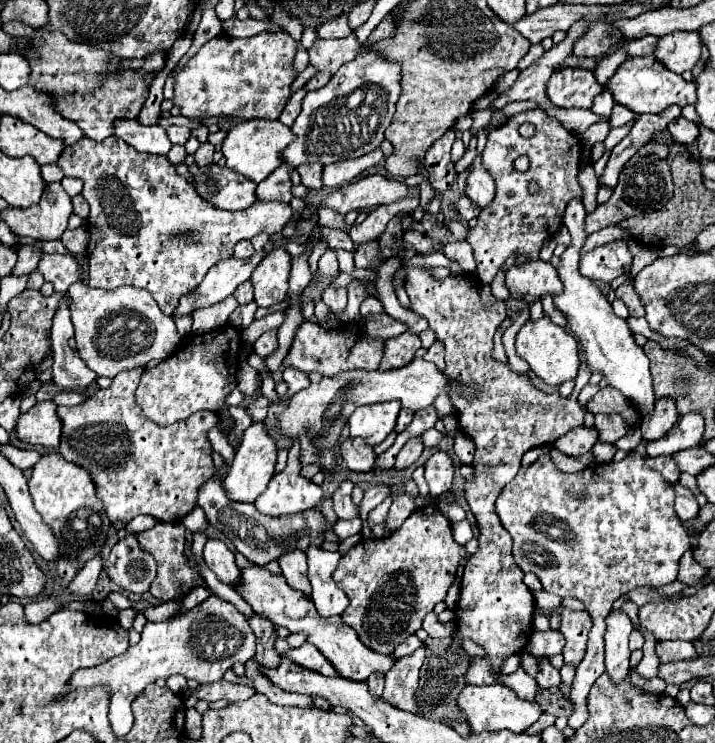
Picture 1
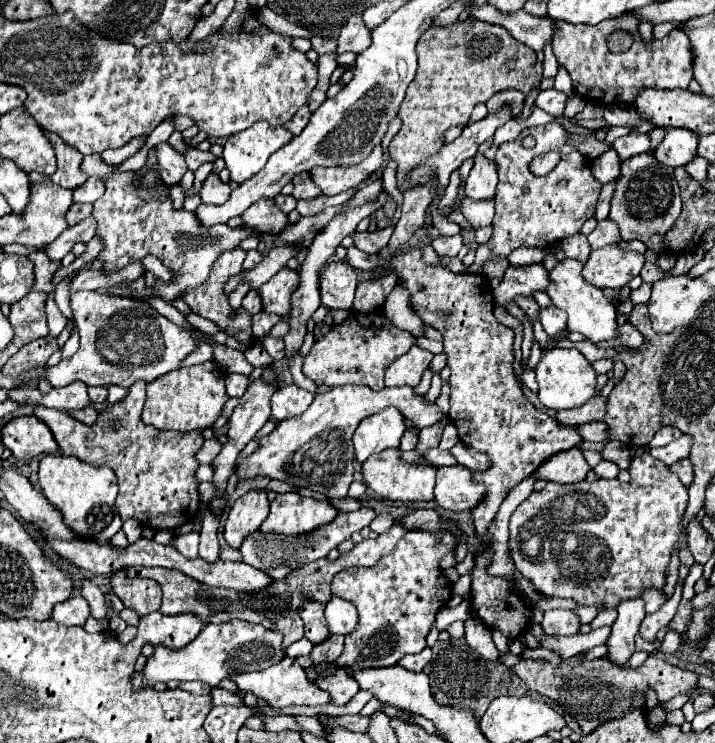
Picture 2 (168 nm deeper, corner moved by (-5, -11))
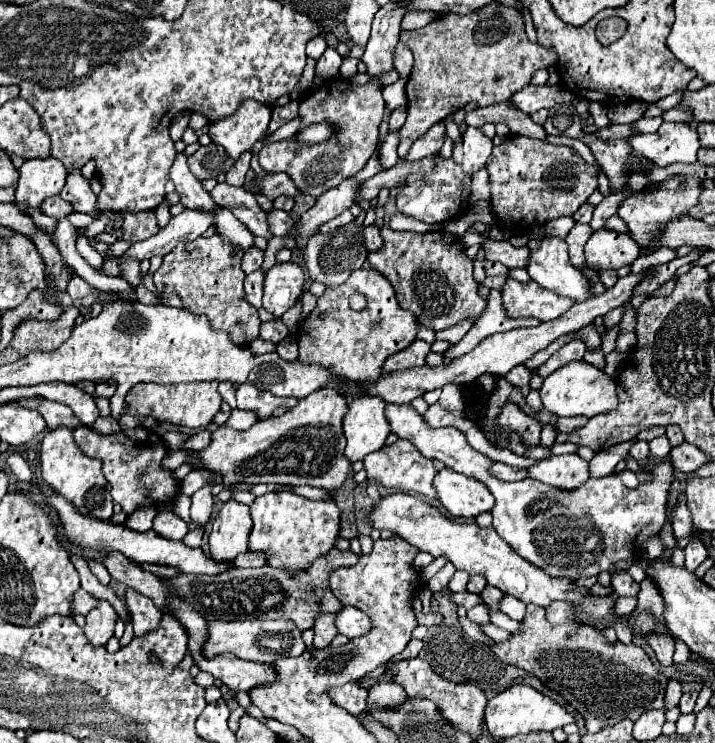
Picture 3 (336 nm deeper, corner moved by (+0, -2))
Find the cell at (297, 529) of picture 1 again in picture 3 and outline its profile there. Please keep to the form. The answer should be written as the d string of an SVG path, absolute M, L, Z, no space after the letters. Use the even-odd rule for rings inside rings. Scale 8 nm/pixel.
M248 551L248 553L242 553L234 559L236 567L264 567L268 563L268 555L260 555L256 551Z

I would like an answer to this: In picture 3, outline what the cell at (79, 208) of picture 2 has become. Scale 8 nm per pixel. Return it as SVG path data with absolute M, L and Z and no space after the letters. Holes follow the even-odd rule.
M52 197L52 199L44 201L44 211L42 213L50 215L54 219L62 219L62 217L66 217L66 215L72 213L72 203L64 201L62 197Z

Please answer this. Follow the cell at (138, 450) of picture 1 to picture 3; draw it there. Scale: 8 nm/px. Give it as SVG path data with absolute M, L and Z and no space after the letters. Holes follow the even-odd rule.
M20 399L20 405L26 409L38 411L46 419L46 425L50 431L54 431L58 427L68 427L72 431L78 447L88 457L102 461L104 477L108 479L108 483L112 487L110 495L112 495L114 503L118 503L126 515L134 513L138 507L144 507L144 505L164 507L164 505L174 503L174 499L180 491L180 483L174 477L174 471L170 471L162 465L162 459L166 457L166 445L156 433L152 433L144 427L136 427L136 429L126 429L126 431L112 433L112 435L100 435L94 429L82 425L70 407L64 407L60 403L52 403L48 399Z

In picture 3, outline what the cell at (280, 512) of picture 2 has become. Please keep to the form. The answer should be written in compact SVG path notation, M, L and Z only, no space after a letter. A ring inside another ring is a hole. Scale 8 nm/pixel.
M290 491L256 497L250 511L254 527L248 549L264 551L268 555L268 565L272 567L306 569L318 555L324 555L334 547L340 529L340 509L334 501L312 501Z

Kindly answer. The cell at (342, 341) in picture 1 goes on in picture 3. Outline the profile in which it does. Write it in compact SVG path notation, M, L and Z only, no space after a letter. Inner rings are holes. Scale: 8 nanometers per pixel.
M362 267L352 271L346 283L338 287L328 287L326 293L317 300L314 311L304 321L298 335L298 361L308 365L318 363L330 373L346 379L374 383L382 373L384 359L408 347L416 339L416 327L416 317L398 305L388 279L384 279L378 271ZM356 291L366 295L368 301L366 309L362 311L352 311L348 305L348 297Z

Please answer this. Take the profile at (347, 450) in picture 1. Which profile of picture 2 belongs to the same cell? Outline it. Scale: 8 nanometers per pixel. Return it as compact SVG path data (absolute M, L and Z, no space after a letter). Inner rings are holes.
M389 448L381 454L369 456L367 462L363 462L363 478L365 484L381 498L385 500L399 500L399 502L415 502L415 500L433 500L433 486L435 486L435 468L427 464L409 464L401 460L401 450L399 448Z

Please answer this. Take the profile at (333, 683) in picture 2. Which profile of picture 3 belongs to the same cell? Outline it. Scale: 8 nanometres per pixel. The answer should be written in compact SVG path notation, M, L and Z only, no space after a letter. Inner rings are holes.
M350 681L342 687L330 687L328 695L336 705L344 707L352 715L358 715L360 711L366 711L368 691L364 687L360 687L360 683L356 683L356 681Z

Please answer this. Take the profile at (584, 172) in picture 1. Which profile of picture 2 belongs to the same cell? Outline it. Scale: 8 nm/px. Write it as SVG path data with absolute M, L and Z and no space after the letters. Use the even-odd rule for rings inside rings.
M607 218L598 222L597 228L587 236L587 240L591 244L591 250L595 250L611 242L620 242L622 238L616 223Z

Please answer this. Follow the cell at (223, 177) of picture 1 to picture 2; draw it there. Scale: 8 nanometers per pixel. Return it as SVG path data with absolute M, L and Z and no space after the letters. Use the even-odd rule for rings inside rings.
M259 200L251 208L247 208L241 218L249 228L271 236L277 236L277 232L283 232L283 228L287 228L289 224L287 214L283 214L273 200Z

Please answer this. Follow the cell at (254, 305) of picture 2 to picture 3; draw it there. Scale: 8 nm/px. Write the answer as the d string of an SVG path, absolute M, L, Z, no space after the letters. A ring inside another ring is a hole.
M254 271L254 273L246 275L246 279L244 279L246 299L256 309L262 307L262 281L264 281L264 271Z

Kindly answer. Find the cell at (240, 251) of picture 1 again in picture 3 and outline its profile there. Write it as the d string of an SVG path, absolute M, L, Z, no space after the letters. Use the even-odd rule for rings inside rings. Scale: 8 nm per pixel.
M258 247L246 249L246 251L244 251L244 257L242 257L242 271L244 271L244 273L252 273L252 271L260 269L262 259L264 259L262 249L258 249Z

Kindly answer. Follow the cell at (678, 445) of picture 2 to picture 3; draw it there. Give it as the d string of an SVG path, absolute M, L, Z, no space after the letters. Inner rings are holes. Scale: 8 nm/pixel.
M666 435L656 437L656 439L650 441L650 451L652 451L652 455L656 455L656 457L668 457L670 449L672 449L672 445L670 445L670 441L668 441Z

